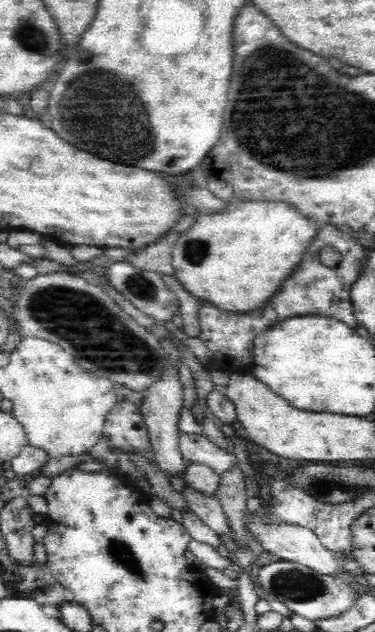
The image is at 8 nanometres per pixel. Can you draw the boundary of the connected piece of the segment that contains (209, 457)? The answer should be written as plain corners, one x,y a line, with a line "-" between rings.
180,432
180,451
182,451
182,457
188,463
199,462
204,466
212,468
212,471
216,471
216,475
221,477
225,472
232,471
235,468
236,455
222,449
214,442
210,441
208,437
203,434
189,434

